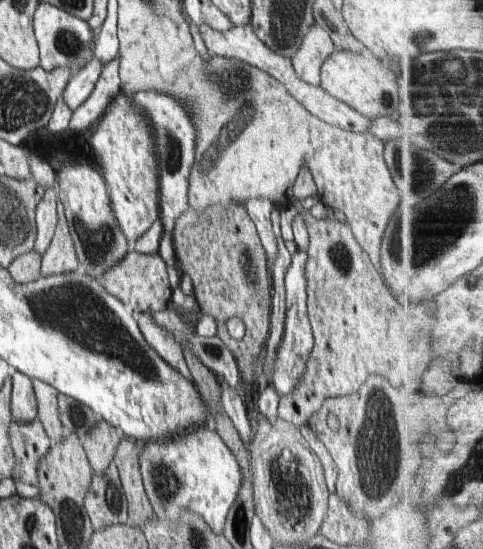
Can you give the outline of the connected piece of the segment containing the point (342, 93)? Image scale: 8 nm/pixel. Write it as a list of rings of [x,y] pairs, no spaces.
[[[333,51],[320,65],[319,85],[329,95],[346,103],[359,114],[370,120],[382,116],[395,115],[398,106],[397,84],[389,62],[377,62],[373,58],[365,58],[363,54]]]

